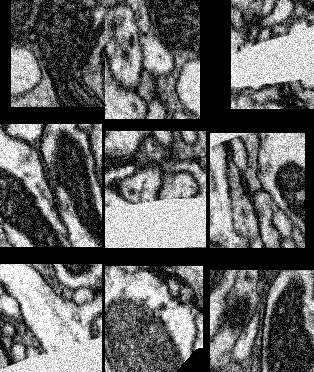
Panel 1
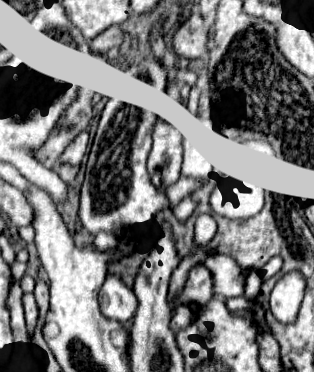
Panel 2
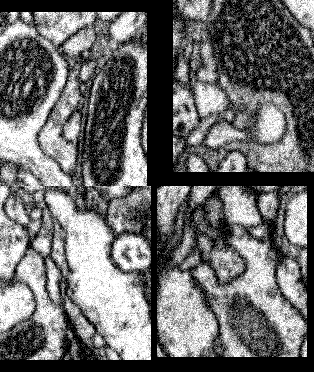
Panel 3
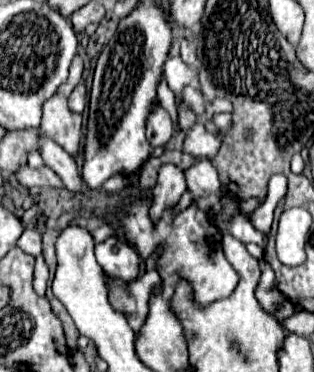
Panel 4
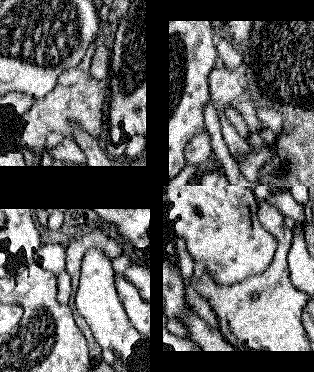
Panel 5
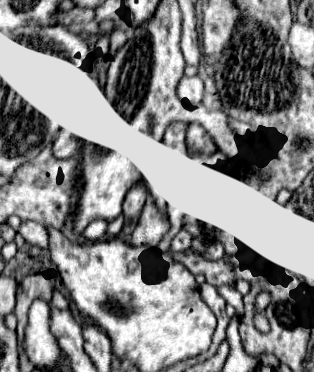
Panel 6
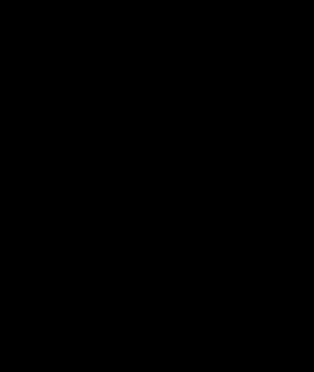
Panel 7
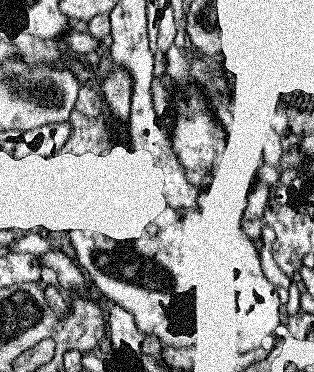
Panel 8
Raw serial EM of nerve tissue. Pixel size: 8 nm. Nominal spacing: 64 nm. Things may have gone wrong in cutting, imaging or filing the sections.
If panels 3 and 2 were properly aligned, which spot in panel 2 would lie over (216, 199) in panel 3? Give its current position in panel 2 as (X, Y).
(205, 271)

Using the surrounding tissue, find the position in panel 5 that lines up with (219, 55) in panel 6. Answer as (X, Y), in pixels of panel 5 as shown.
(254, 43)

